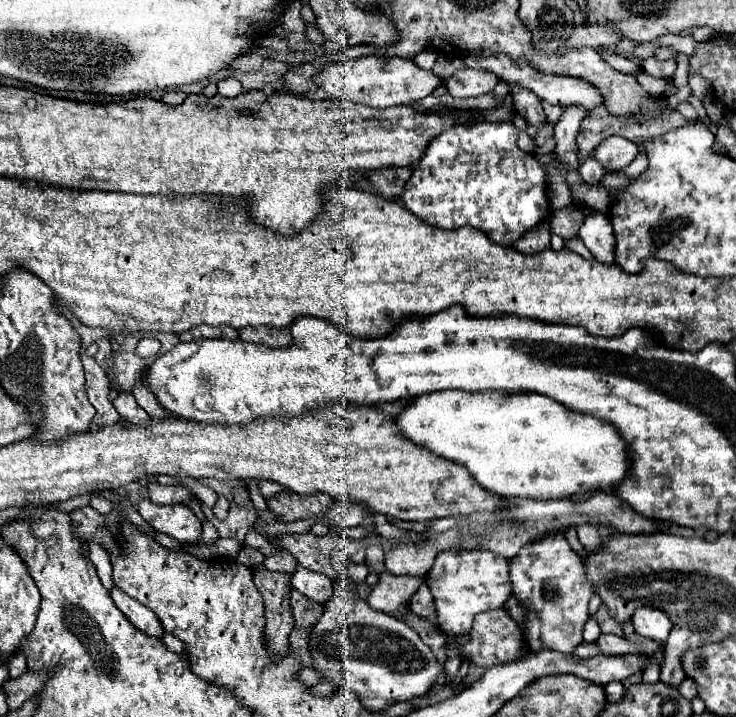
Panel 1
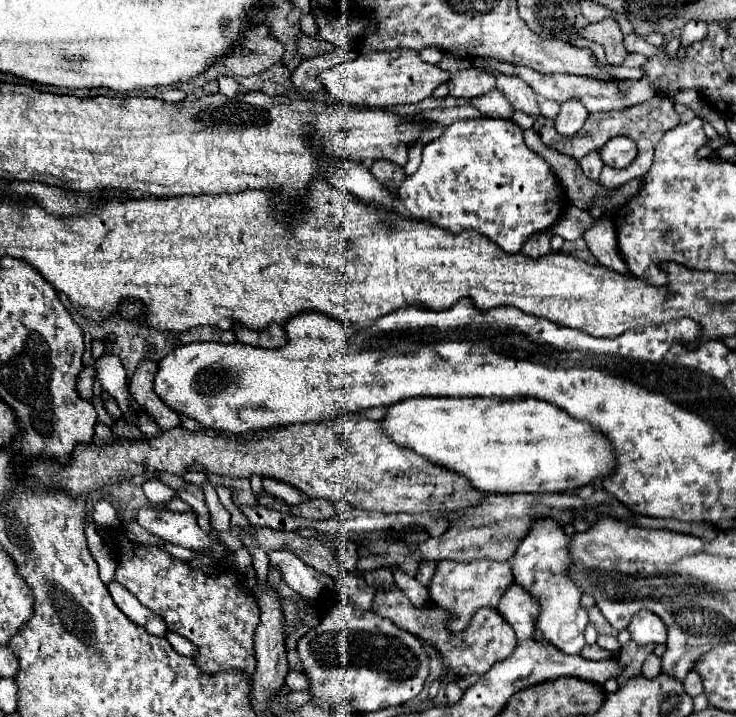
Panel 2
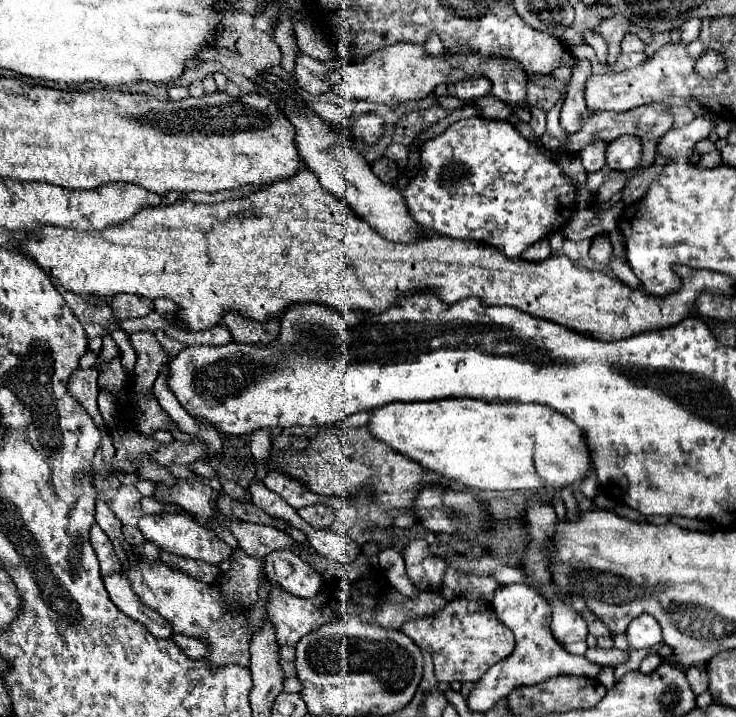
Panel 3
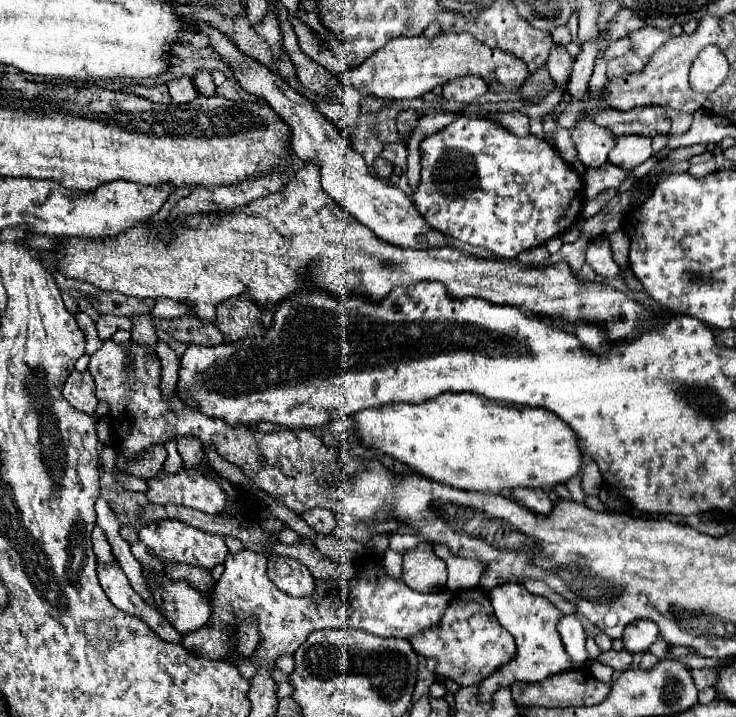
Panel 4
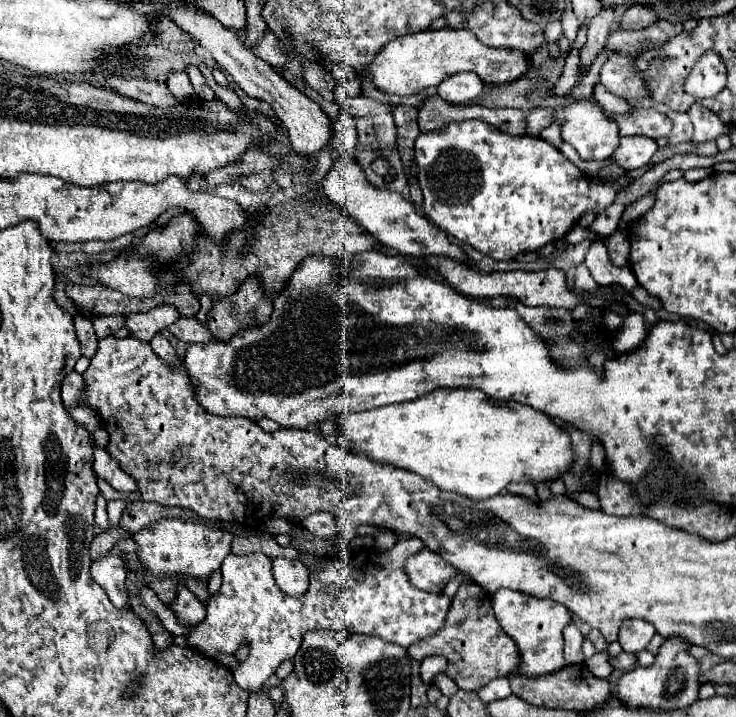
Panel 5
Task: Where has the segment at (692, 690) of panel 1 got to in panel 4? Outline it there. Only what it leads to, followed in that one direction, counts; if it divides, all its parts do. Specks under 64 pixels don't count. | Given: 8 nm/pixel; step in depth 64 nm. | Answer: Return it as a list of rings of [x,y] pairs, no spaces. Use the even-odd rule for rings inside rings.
[[[704,668],[704,670],[692,670],[692,678],[696,682],[696,688],[702,690],[706,686],[716,686],[720,674],[718,668]]]

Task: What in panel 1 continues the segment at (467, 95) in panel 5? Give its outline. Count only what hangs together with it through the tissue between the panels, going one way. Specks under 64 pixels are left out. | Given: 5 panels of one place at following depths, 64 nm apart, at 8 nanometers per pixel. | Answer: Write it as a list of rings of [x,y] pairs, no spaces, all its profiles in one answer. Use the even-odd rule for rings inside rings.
[[[464,68],[452,74],[446,80],[446,88],[450,96],[454,98],[466,98],[466,96],[480,96],[492,92],[492,88],[498,84],[498,76],[488,70],[474,70]]]

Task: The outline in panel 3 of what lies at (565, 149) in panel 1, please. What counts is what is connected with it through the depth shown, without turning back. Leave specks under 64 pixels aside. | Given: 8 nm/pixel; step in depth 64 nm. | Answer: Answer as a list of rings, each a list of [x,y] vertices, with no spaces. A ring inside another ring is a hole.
[[[586,58],[578,60],[576,68],[572,72],[570,84],[568,84],[568,92],[566,92],[562,112],[560,112],[560,124],[570,134],[578,132],[590,116],[588,106],[584,102],[584,86],[586,86],[586,80],[590,76],[592,76],[592,62],[586,60]]]

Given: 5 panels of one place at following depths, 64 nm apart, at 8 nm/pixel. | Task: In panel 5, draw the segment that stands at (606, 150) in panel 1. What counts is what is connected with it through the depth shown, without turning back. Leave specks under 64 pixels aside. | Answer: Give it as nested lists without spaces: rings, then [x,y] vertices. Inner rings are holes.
[[[628,136],[620,140],[620,146],[612,154],[612,158],[624,170],[634,170],[648,164],[656,152],[658,152],[656,140],[646,138],[646,136]]]

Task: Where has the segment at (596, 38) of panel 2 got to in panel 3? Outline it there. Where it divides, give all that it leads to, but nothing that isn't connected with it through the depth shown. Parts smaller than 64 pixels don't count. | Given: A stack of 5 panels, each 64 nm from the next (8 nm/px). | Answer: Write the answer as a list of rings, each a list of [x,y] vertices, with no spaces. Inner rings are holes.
[[[618,12],[612,18],[606,18],[598,28],[594,28],[594,32],[602,34],[608,42],[608,64],[614,64],[618,60],[622,36],[628,32],[630,26],[632,26],[632,22]]]

